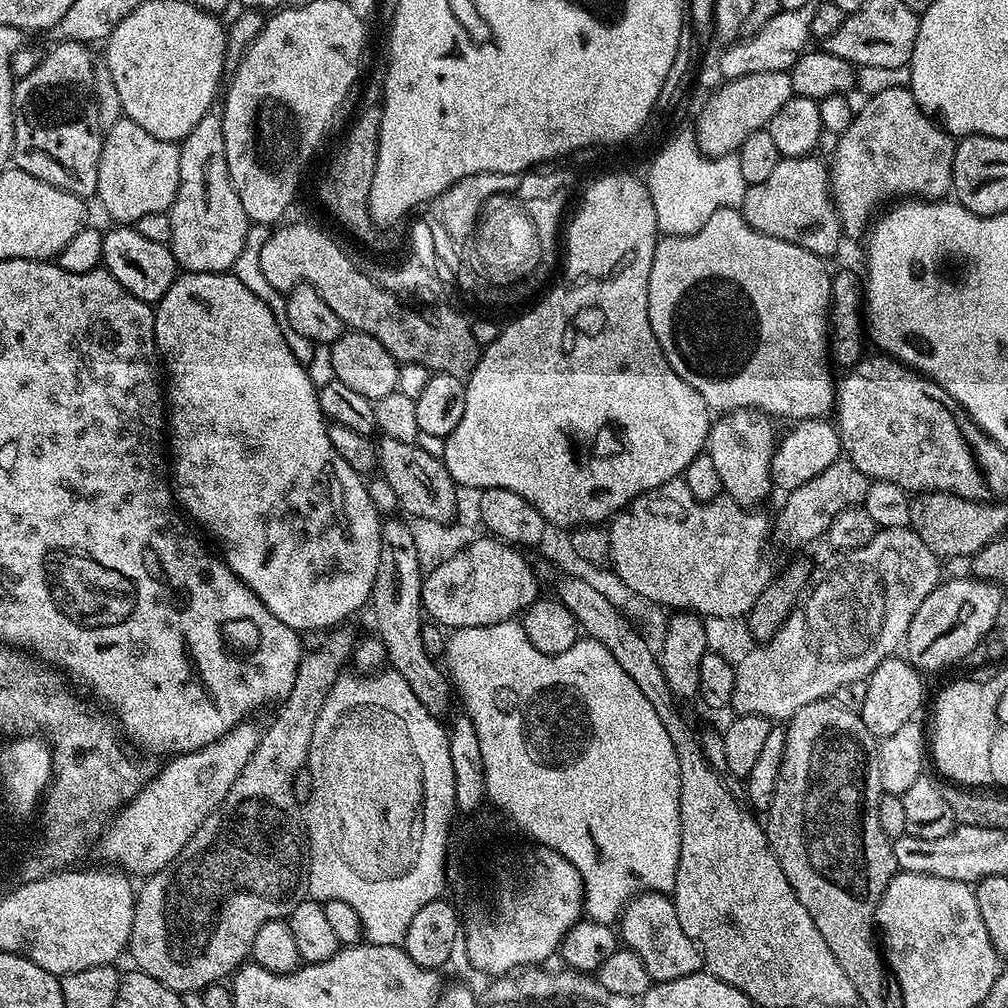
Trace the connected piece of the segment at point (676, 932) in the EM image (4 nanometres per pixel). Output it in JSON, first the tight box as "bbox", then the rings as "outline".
{"bbox":[618,892,704,982],"outline":[[[642,892],[635,896],[620,914],[618,936],[623,947],[638,954],[653,982],[686,978],[704,968],[699,948],[686,938],[686,930],[682,930],[682,922],[678,922],[678,910],[672,905],[671,895]]]}

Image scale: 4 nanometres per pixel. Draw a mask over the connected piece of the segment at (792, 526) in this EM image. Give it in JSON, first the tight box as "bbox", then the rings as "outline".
{"bbox":[770,458,870,548],"outline":[[[841,458],[833,462],[830,466],[826,466],[826,470],[822,470],[822,474],[818,474],[814,478],[810,478],[810,482],[798,486],[798,490],[787,493],[783,497],[784,505],[776,512],[776,520],[771,525],[770,532],[776,540],[784,548],[800,548],[803,544],[812,544],[816,539],[827,537],[828,527],[834,522],[834,518],[838,518],[838,514],[842,514],[842,510],[847,508],[855,508],[866,498],[866,490],[870,481],[866,474],[862,474],[862,470],[858,470],[858,466],[854,466],[847,458]]]}

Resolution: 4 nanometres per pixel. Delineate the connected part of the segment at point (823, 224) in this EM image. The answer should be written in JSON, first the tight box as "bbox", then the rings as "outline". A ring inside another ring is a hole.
{"bbox":[742,154,842,258],"outline":[[[816,154],[783,157],[766,182],[748,185],[742,211],[744,221],[754,230],[802,246],[802,250],[810,250],[815,256],[829,258],[840,248],[842,229],[836,205],[832,203],[832,189],[828,182],[830,168],[818,157]]]}

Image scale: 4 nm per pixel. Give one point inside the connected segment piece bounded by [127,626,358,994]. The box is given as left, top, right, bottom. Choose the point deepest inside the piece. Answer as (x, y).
(194, 923)

